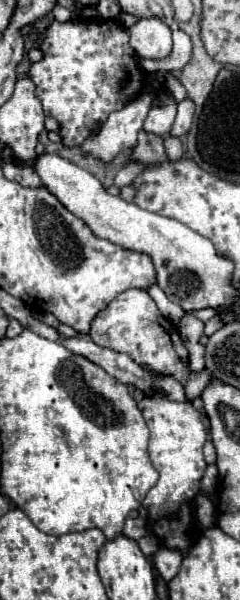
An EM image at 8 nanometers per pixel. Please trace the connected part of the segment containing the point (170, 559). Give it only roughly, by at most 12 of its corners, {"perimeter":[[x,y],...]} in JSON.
{"perimeter":[[160,549],[154,567],[164,581],[172,581],[182,565],[182,553]]}

